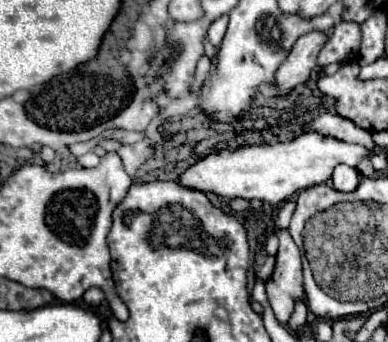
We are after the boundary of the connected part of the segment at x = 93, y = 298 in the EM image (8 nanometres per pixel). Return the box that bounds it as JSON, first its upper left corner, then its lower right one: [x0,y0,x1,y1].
[84,287,104,307]

